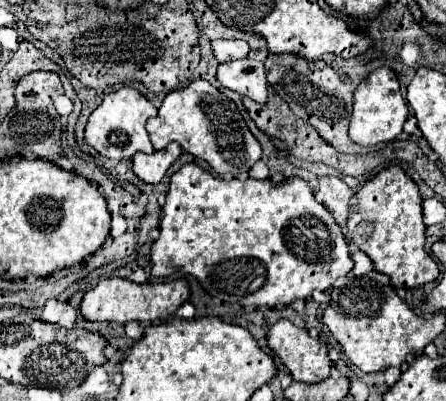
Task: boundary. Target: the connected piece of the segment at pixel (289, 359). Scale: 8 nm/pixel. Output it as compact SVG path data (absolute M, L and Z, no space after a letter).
M279 320L275 322L269 332L267 332L267 344L269 348L281 358L281 362L287 366L287 370L291 372L293 380L297 382L307 382L307 384L317 384L325 378L329 378L329 370L331 370L331 360L327 356L327 346L321 340L315 340L307 334L307 330L297 328L293 322L289 320Z

